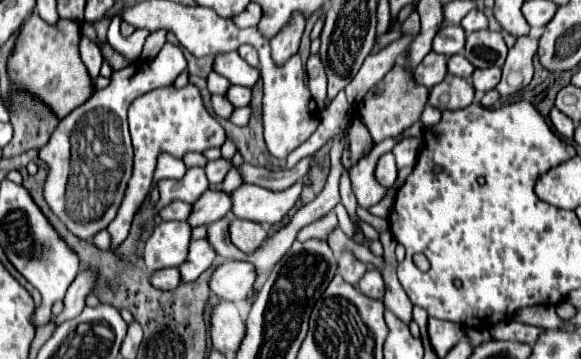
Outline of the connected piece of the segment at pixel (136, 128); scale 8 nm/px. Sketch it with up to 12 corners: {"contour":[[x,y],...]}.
{"contour":[[195,85],[155,89],[129,107],[133,177],[109,253],[127,239],[155,157],[225,143]]}

